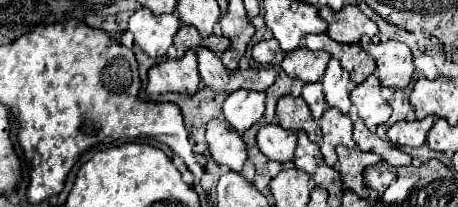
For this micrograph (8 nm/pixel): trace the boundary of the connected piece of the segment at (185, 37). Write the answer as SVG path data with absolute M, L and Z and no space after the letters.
M181 25L177 35L175 35L175 41L173 41L175 49L177 49L177 57L183 57L183 53L187 49L195 49L201 45L201 35L197 33L195 27L191 25Z

